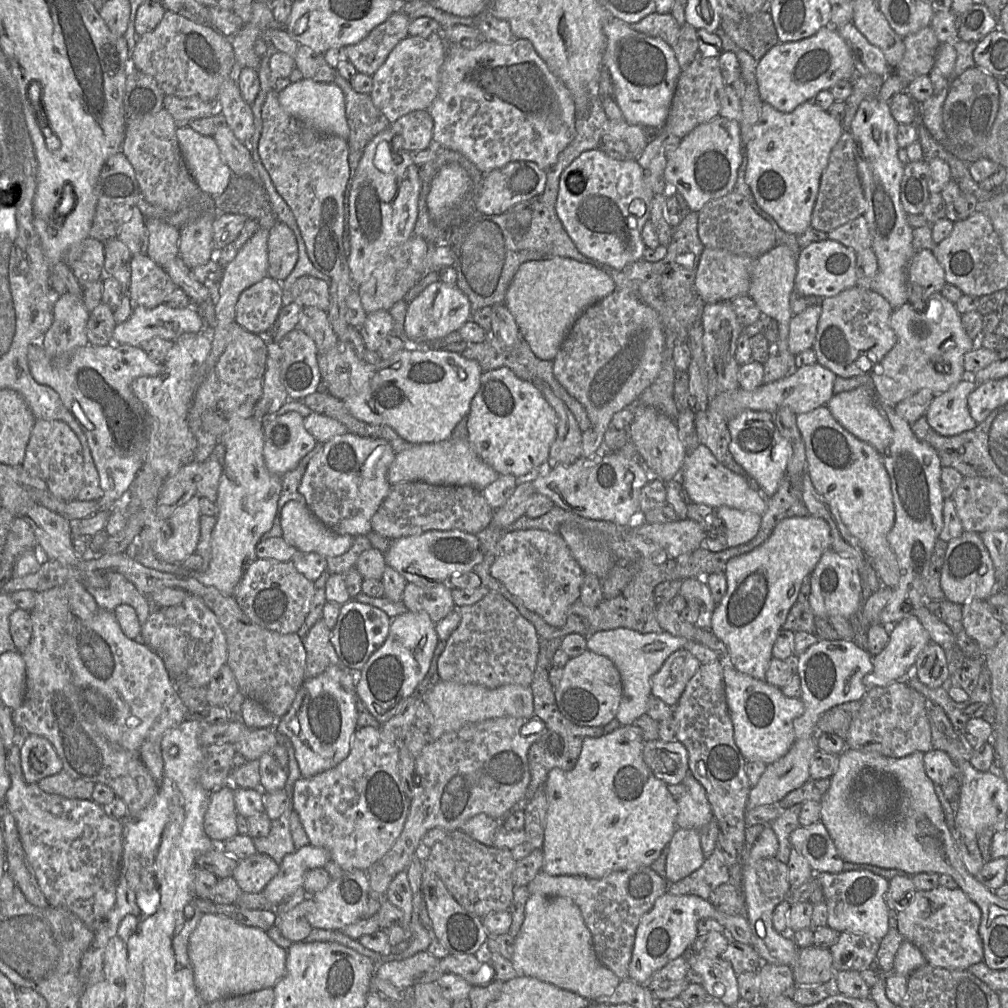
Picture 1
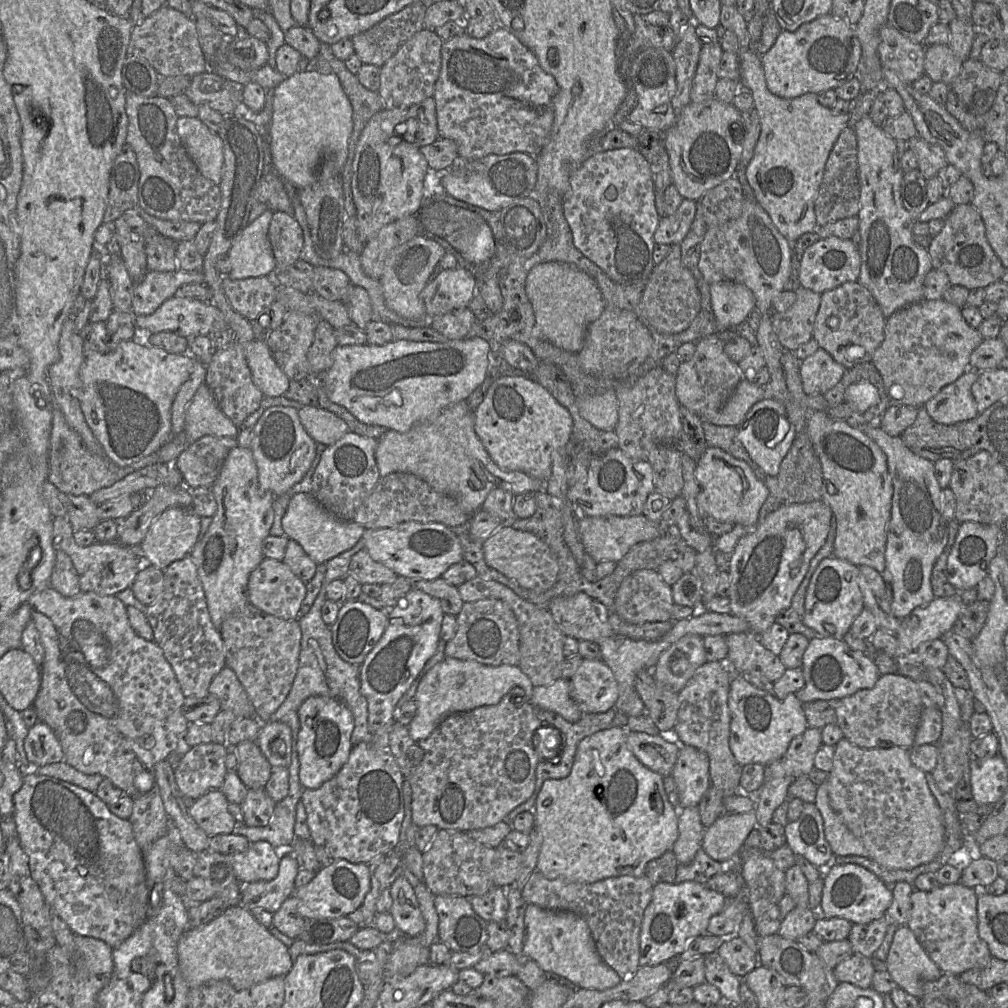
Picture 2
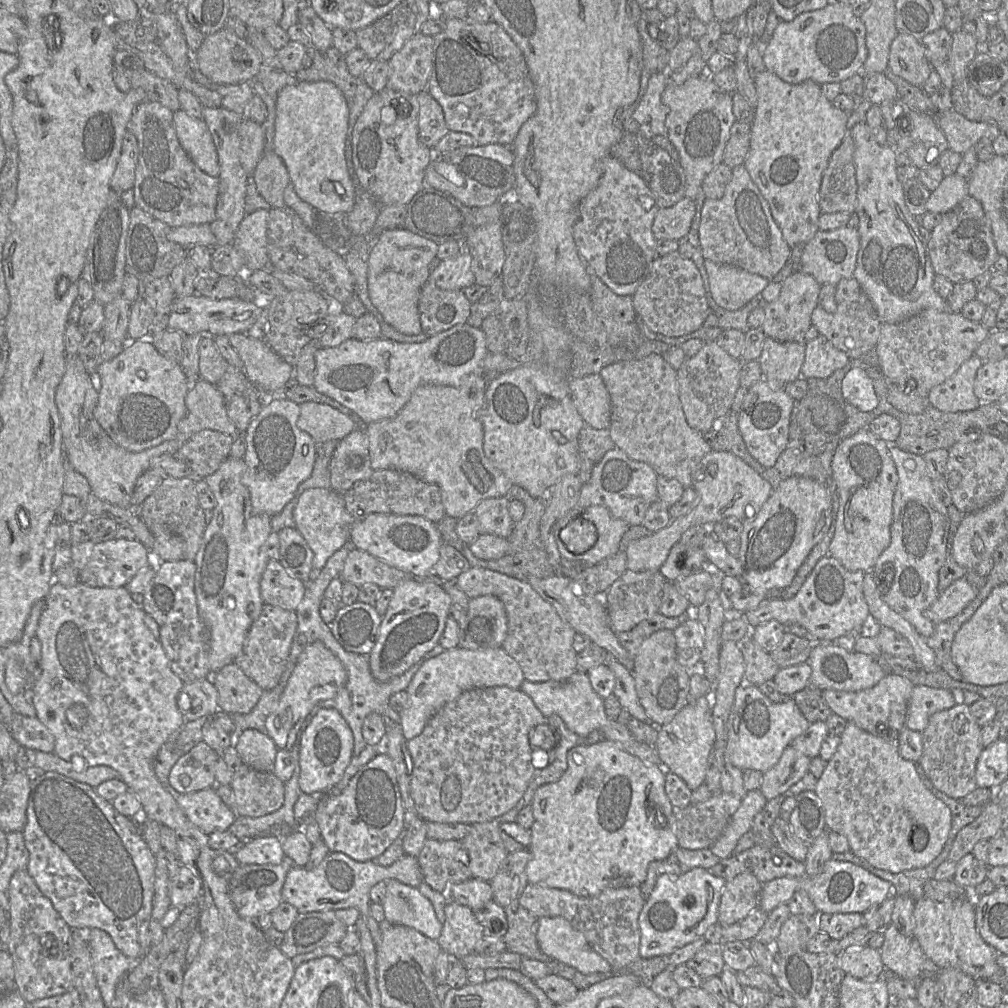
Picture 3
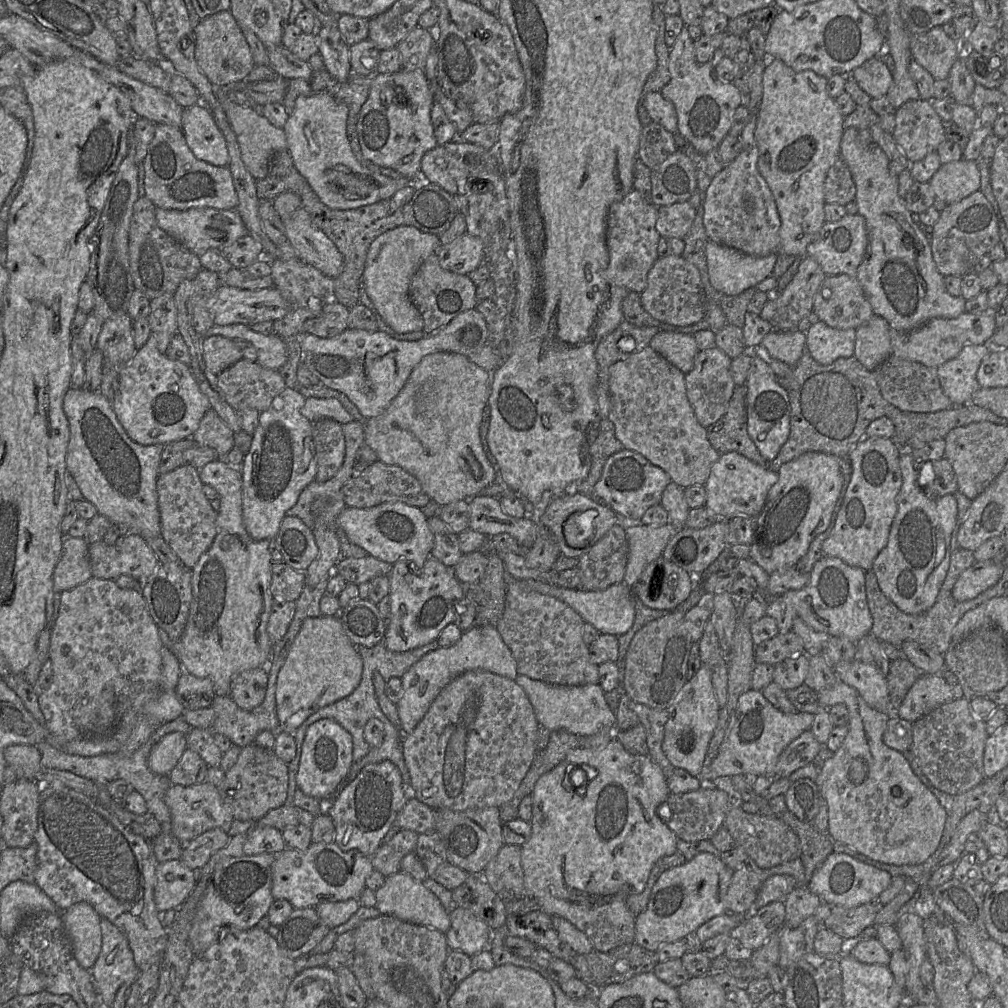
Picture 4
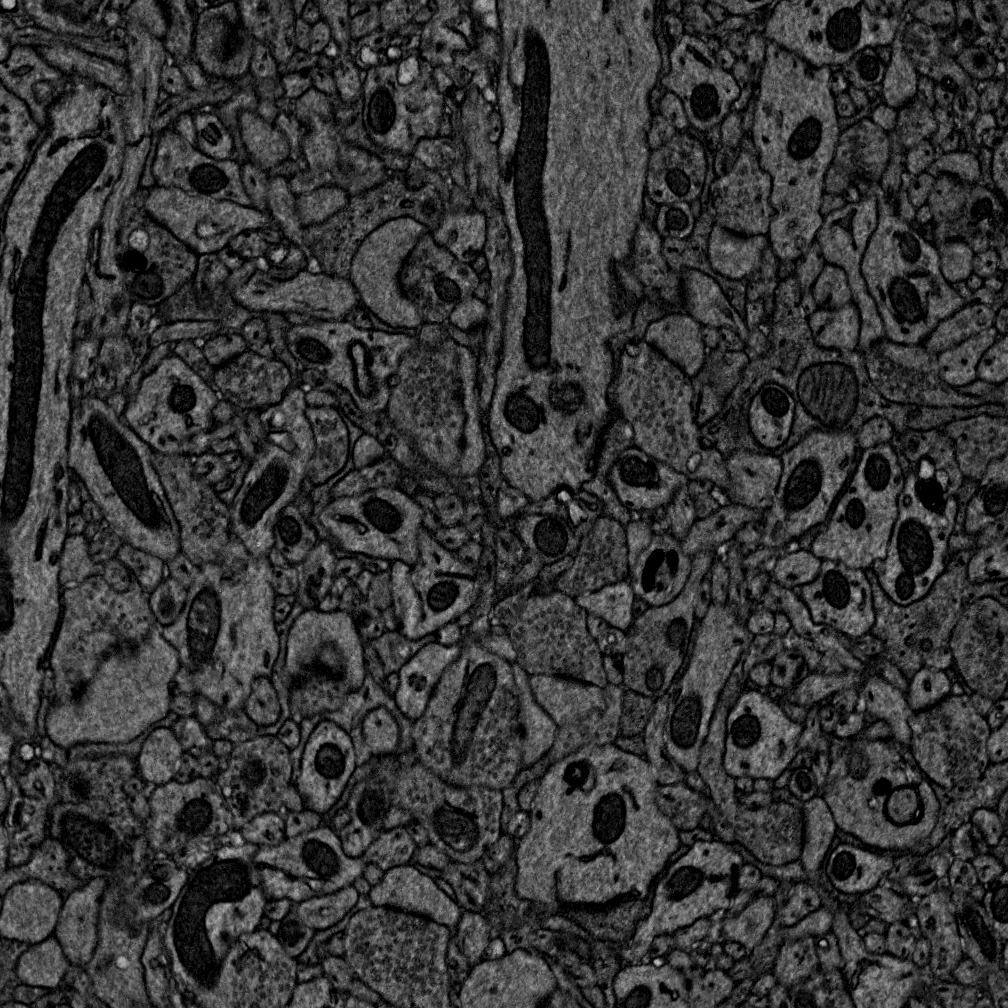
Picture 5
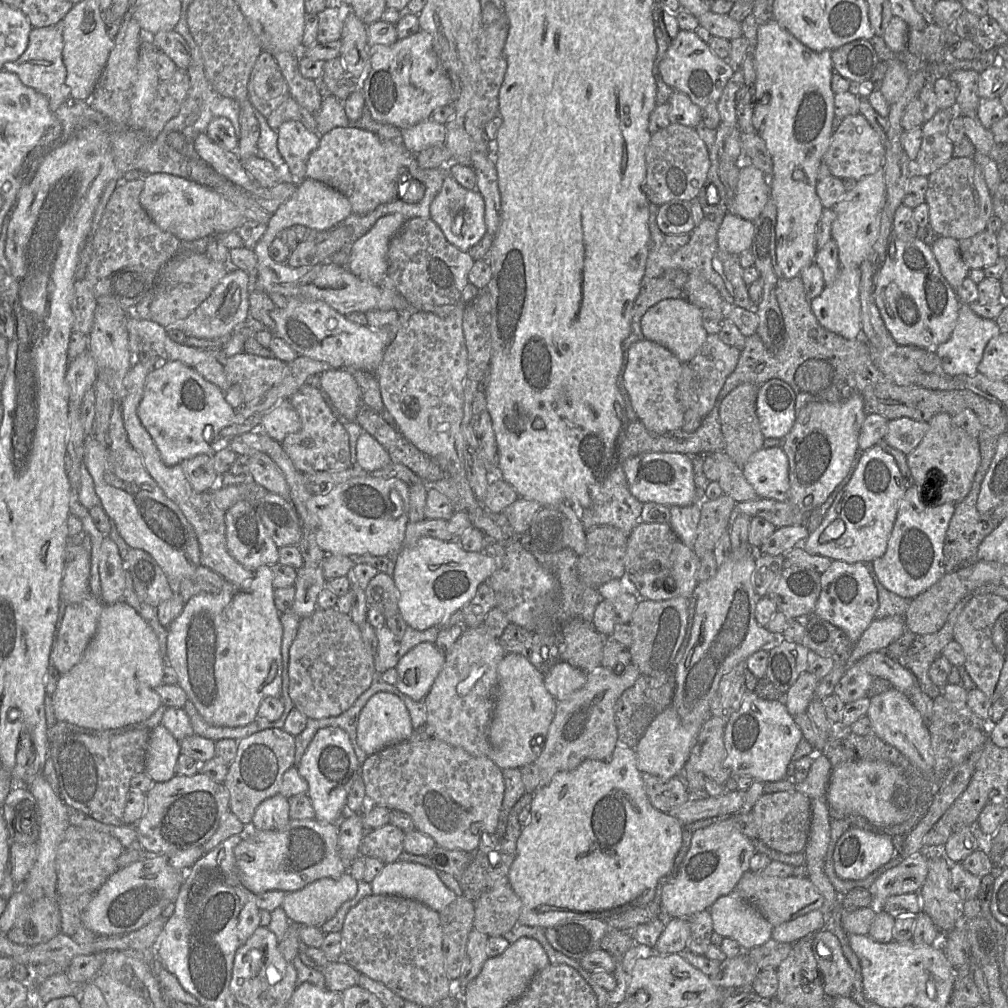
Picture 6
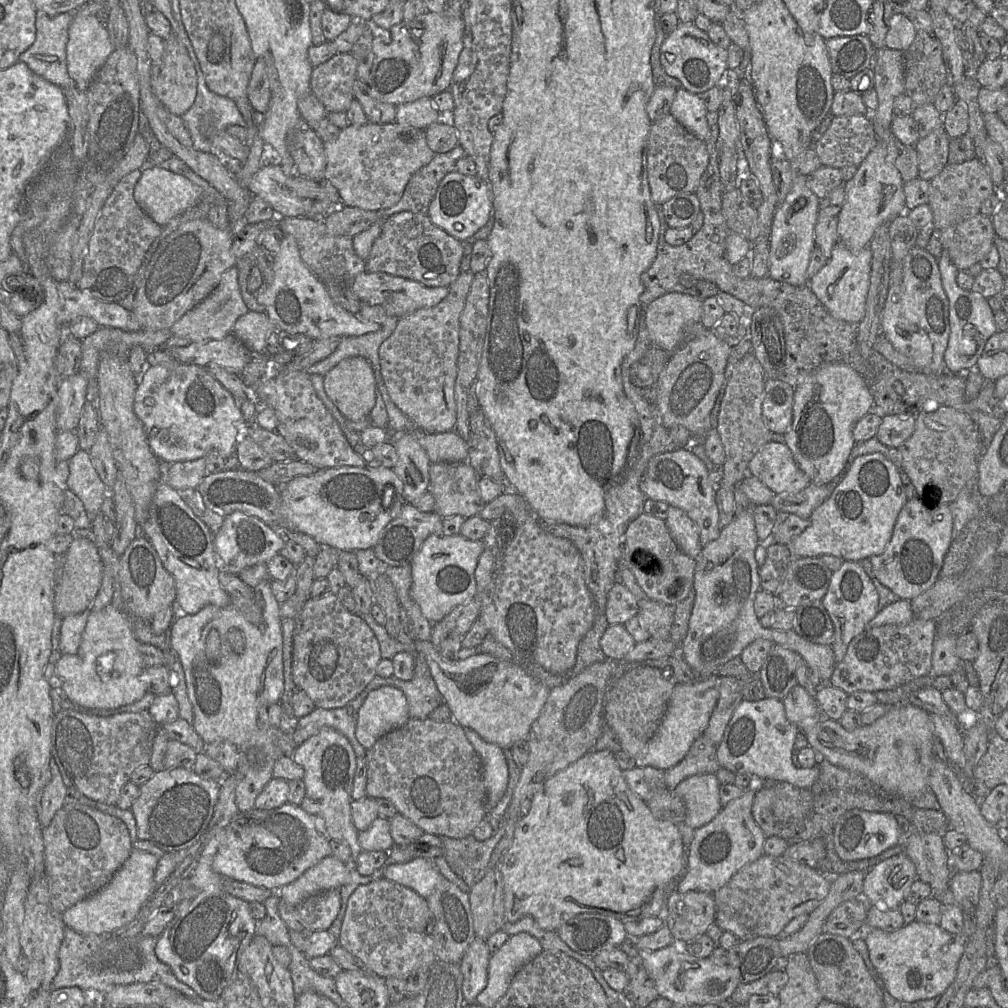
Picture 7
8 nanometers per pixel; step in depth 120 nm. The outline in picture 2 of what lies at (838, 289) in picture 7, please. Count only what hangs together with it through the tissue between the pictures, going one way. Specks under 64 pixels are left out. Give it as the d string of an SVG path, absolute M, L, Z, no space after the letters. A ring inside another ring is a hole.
M819 347L813 355L799 363L799 374L804 393L823 395L840 381L845 370L842 364Z

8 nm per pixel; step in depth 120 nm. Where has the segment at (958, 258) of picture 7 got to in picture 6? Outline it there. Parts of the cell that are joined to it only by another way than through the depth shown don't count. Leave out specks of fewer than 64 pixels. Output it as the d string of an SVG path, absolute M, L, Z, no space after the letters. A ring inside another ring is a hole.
M988 230L958 241L962 260L969 269L984 269L999 258L996 234Z

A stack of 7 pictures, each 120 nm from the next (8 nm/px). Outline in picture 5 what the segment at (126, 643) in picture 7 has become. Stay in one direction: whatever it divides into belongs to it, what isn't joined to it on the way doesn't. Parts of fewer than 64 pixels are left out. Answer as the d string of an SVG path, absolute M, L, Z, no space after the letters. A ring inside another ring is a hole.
M155 623L136 647L108 654L74 700L49 706L47 736L63 748L81 743L126 743L135 739L170 712L169 684L180 666L178 652L162 637L160 625Z

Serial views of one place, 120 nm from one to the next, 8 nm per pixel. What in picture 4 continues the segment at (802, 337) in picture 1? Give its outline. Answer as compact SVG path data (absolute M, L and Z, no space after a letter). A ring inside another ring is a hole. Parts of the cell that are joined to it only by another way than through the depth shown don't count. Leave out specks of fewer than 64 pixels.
M805 255L786 288L782 292L775 291L767 300L761 318L771 324L772 330L797 329L800 321L812 313L815 293L825 277L819 263Z

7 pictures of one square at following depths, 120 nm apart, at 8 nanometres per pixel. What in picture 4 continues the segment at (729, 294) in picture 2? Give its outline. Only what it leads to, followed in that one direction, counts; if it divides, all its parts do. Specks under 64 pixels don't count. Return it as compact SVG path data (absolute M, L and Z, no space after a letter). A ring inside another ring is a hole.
M708 240L705 250L711 286L728 296L742 293L772 275L777 253L755 257Z

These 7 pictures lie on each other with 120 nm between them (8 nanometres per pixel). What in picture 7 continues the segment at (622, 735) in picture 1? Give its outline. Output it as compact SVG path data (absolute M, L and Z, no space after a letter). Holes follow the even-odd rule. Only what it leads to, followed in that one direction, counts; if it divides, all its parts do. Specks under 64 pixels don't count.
M610 751L588 753L567 768L549 778L542 791L531 798L531 808L528 814L521 818L515 828L513 840L500 861L500 872L503 879L504 909L506 922L515 923L523 918L532 918L545 931L557 931L568 920L588 913L604 914L623 922L640 920L645 917L657 917L667 906L668 896L676 891L678 881L687 872L683 866L684 844L678 826L668 820L659 820L653 816L647 803L633 793L623 776L616 756Z

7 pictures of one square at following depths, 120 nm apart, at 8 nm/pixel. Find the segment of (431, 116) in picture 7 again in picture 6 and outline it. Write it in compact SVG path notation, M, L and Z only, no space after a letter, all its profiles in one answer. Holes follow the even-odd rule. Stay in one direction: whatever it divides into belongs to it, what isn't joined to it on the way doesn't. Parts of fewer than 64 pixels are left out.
M429 118L401 129L401 134L406 148L414 155L417 155L430 146L445 143L447 131L445 124Z

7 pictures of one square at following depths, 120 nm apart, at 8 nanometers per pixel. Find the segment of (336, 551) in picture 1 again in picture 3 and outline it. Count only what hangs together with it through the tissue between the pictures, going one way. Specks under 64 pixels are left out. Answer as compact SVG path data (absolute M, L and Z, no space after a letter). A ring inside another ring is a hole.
M331 487L305 490L293 510L293 520L295 528L303 536L313 553L312 570L321 570L333 553L350 543L350 529L355 523L355 519L347 511L344 496Z

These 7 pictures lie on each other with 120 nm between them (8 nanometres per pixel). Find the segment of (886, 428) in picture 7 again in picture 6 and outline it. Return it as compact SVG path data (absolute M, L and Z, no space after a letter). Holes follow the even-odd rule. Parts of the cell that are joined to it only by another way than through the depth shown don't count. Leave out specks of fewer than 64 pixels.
M908 417L889 420L884 442L908 455L919 445L928 429L928 422L919 422Z

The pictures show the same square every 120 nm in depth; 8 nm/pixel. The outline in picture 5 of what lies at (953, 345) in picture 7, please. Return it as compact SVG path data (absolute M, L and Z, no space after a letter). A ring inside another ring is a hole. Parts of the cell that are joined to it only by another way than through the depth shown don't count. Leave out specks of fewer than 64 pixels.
M948 240L937 248L942 275L948 283L966 281L973 273L974 252L962 240ZM992 326L939 353L937 362L940 377L953 388L976 380L978 362L999 336L997 329Z

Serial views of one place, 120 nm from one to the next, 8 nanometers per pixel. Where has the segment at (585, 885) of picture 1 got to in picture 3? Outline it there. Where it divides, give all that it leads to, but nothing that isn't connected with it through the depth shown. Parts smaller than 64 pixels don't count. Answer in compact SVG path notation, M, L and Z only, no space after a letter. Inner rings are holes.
M529 883L519 897L519 902L538 919L541 917L563 917L566 919L576 930L585 936L590 946L611 965L613 974L624 973L622 971L640 957L638 919L646 900L637 886L608 888L598 895L582 897L567 890Z

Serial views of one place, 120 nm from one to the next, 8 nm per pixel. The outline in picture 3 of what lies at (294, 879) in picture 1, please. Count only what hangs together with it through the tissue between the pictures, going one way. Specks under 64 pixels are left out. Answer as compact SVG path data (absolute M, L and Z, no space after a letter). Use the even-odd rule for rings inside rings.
M284 857L278 865L273 864L240 864L230 882L230 895L238 915L249 921L274 911L282 902L282 887L293 861Z

